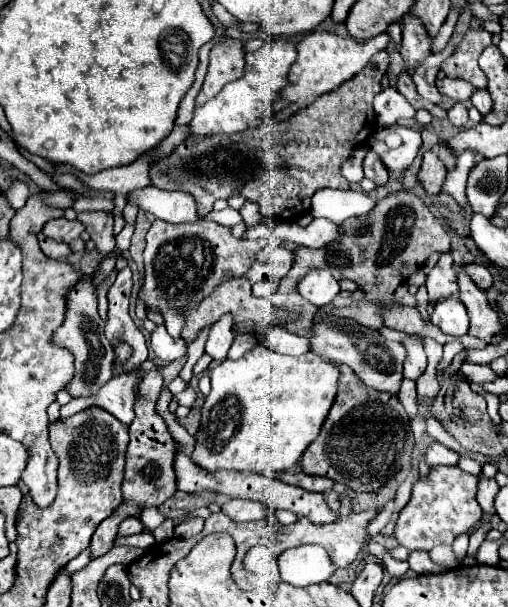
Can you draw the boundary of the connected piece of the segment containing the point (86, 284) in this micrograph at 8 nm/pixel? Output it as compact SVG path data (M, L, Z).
M82 275L80 281L66 293L66 317L64 323L54 331L52 343L74 355L74 377L68 381L66 391L76 397L90 397L98 393L112 379L114 351L104 335L104 321L98 315L96 289L90 275Z

